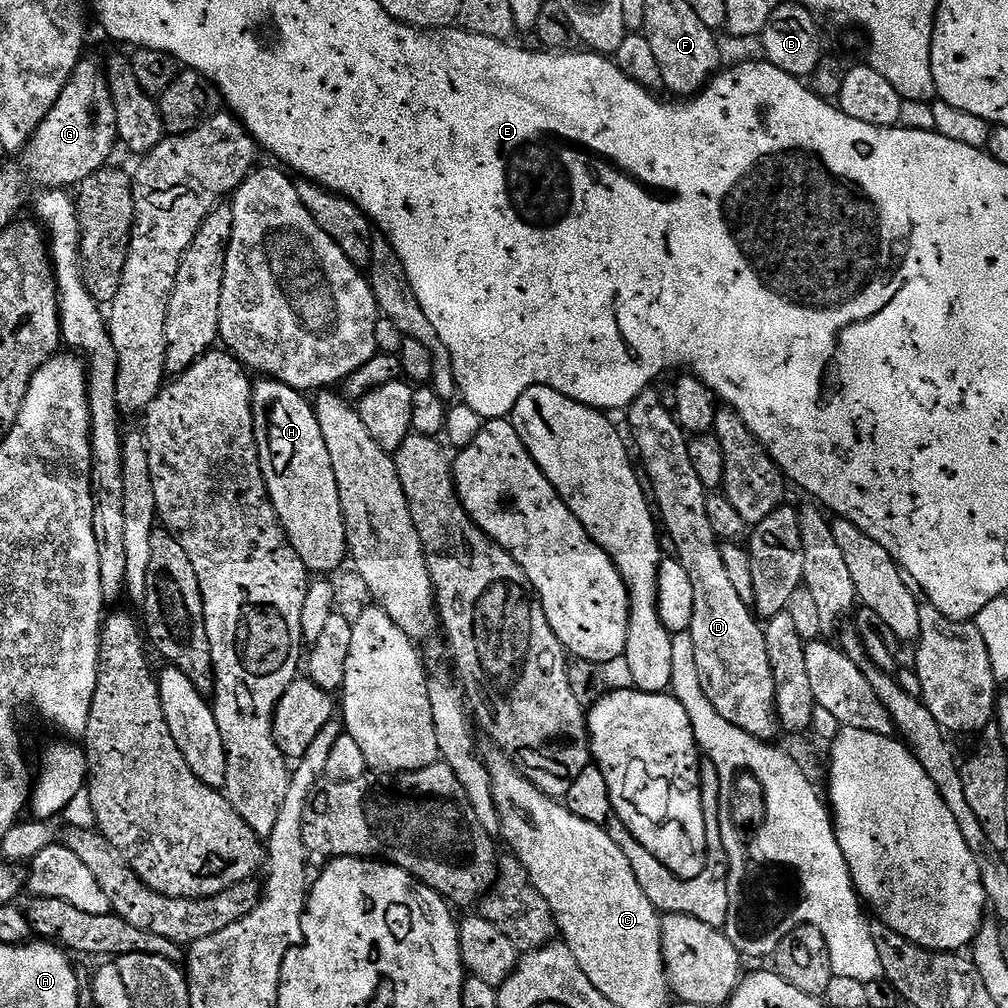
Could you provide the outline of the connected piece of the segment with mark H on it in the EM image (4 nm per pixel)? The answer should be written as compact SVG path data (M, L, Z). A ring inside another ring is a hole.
M257 379L252 386L252 432L256 436L260 475L293 550L309 573L332 574L328 572L343 560L345 563L348 542L324 439L313 405L304 400L295 388L282 382Z

